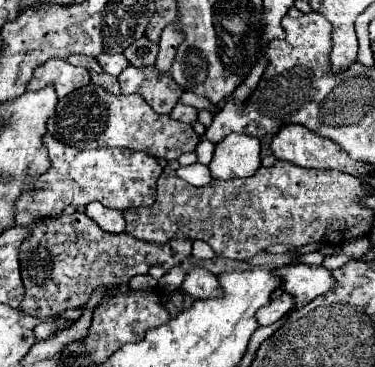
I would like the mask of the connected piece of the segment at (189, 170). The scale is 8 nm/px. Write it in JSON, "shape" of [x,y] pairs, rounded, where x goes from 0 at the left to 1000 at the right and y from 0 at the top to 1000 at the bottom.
{"shape":[[[515,444],[515,450],[477,455],[467,471],[472,471],[472,482],[493,488],[499,499],[509,499],[520,510],[541,510],[541,504],[552,504],[568,488],[563,471],[557,471],[557,455],[541,450],[541,444]]]}

